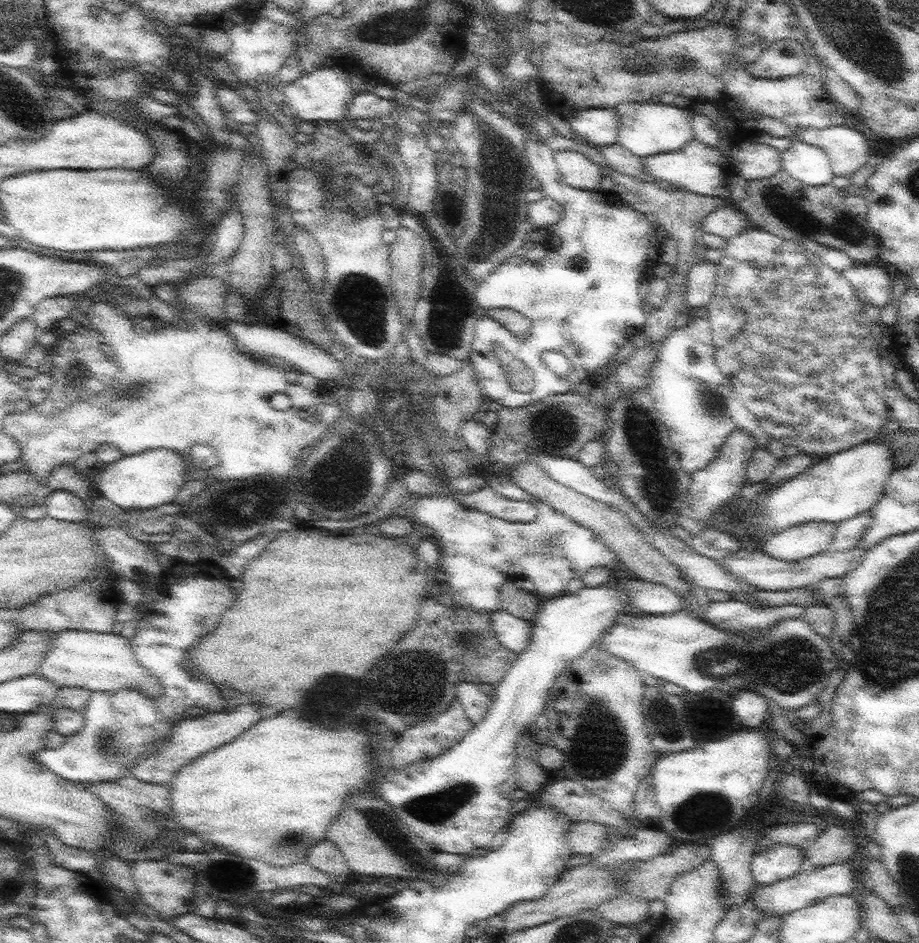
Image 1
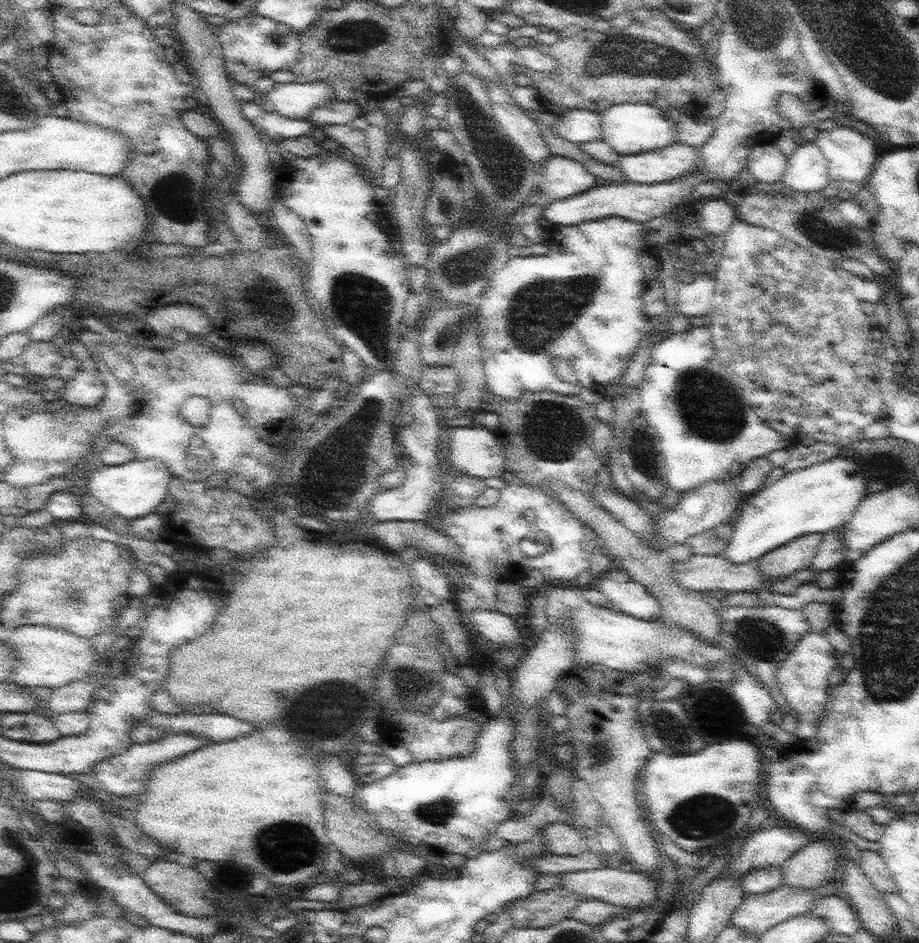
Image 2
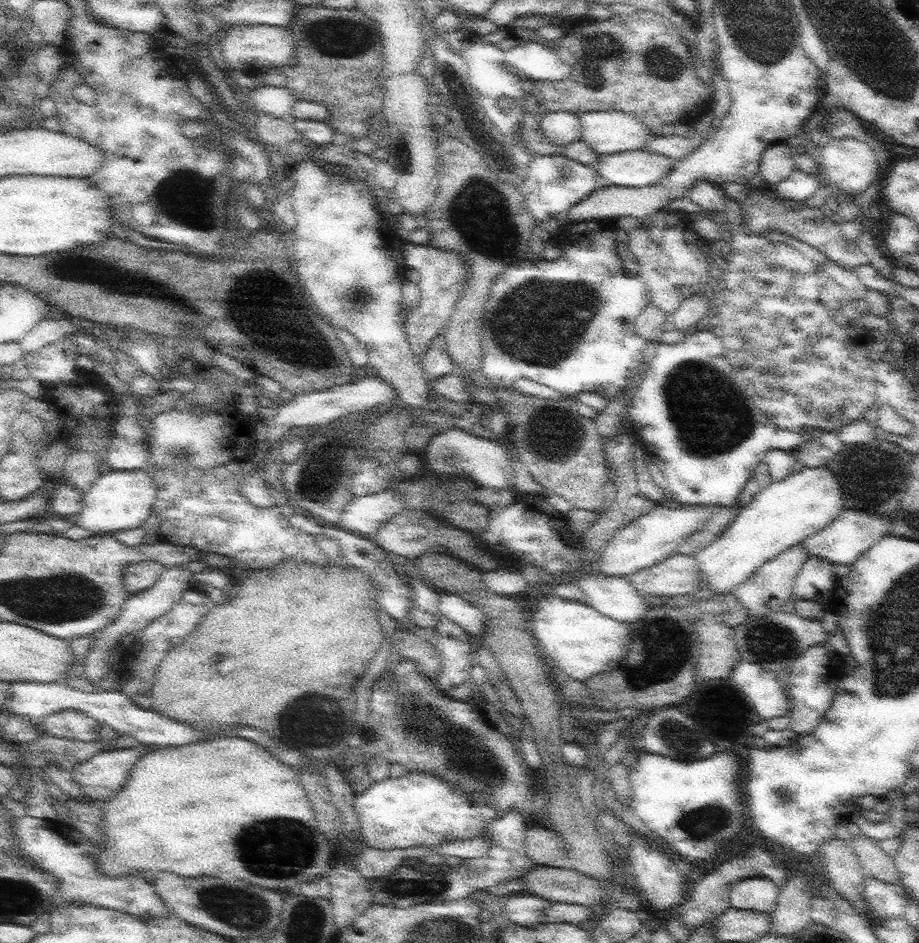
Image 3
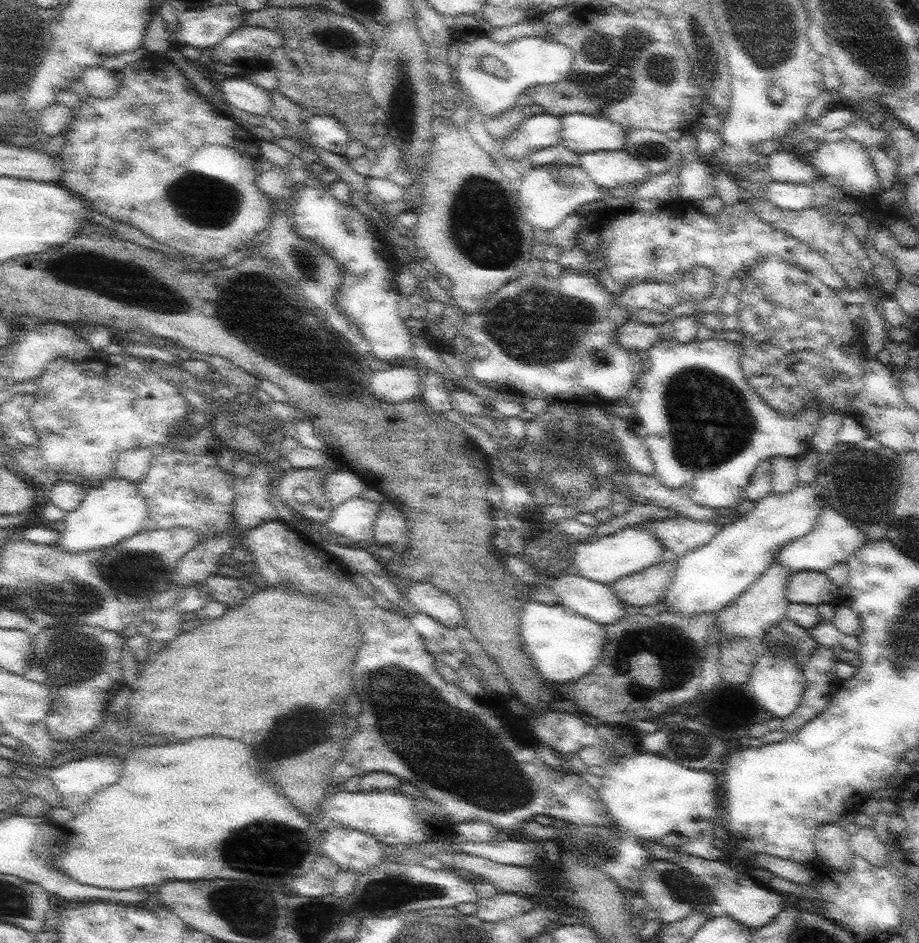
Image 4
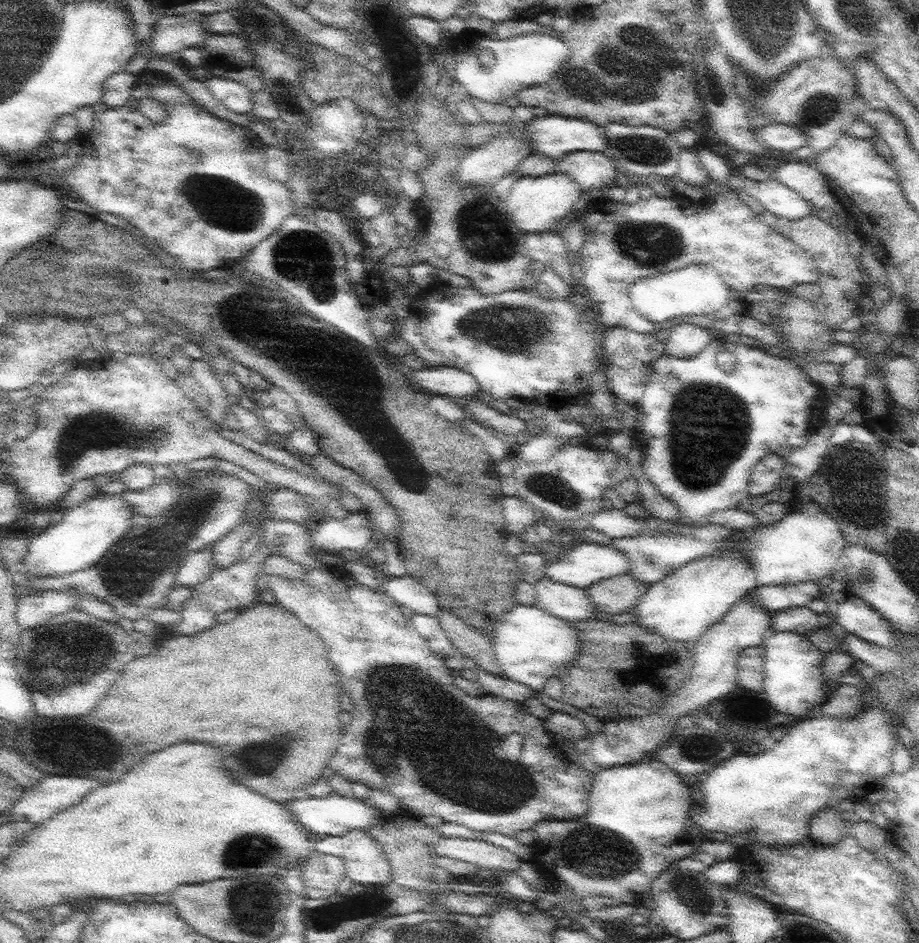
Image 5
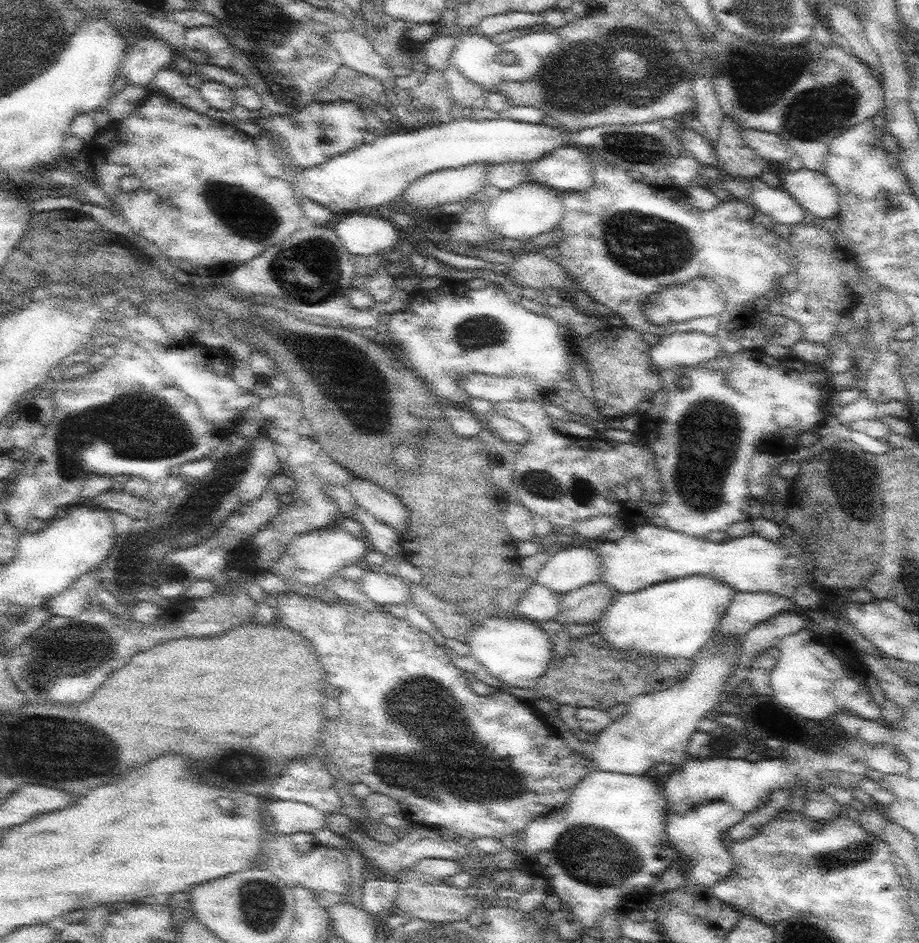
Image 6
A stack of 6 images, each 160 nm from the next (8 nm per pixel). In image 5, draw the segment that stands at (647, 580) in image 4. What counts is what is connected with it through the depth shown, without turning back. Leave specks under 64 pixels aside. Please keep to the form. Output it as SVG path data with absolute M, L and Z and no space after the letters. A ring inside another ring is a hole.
M632 573L607 578L586 588L589 597L603 616L622 614L641 601L649 584L633 577Z

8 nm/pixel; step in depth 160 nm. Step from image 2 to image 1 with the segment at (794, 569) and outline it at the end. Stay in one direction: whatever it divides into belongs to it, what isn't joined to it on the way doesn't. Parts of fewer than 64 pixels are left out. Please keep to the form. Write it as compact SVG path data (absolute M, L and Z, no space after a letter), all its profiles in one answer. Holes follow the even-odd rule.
M808 521L773 534L762 548L774 558L799 561L828 550L836 531L836 523Z

